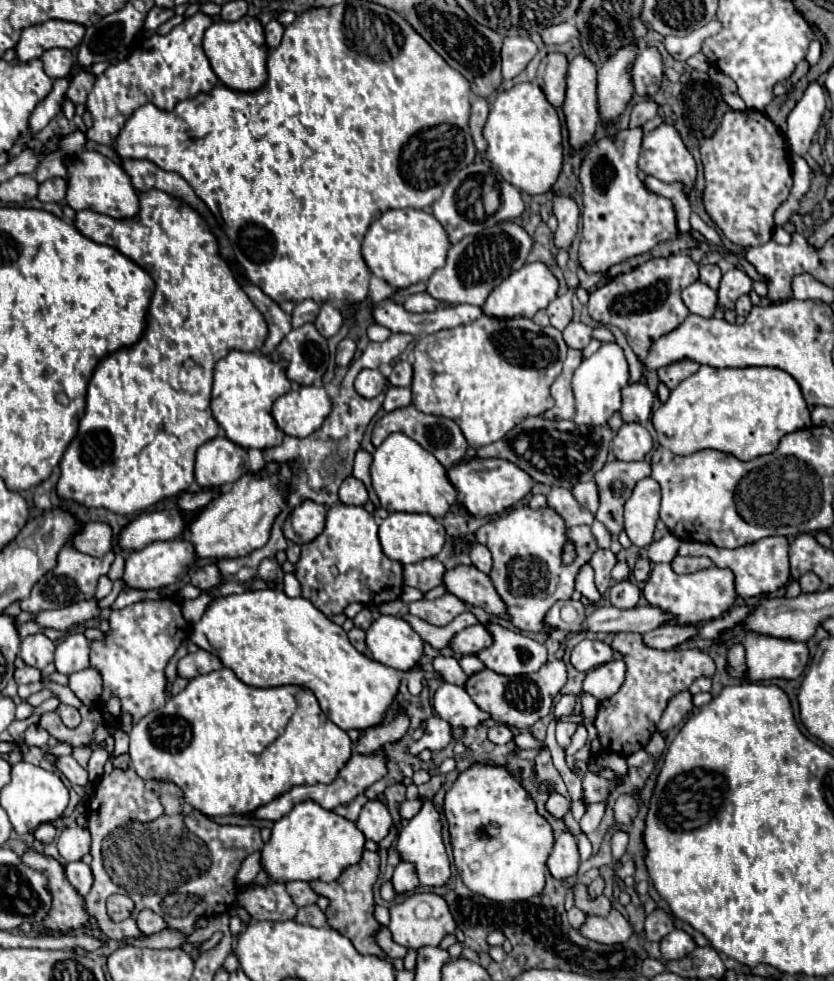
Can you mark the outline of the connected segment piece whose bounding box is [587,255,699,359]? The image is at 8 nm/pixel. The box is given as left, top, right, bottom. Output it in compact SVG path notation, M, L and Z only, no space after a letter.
M669 255L661 259L651 259L645 265L633 269L631 273L625 273L593 291L589 295L587 309L593 321L617 325L625 333L633 353L643 359L653 341L679 327L689 315L689 309L681 301L681 291L697 279L699 265L689 255Z

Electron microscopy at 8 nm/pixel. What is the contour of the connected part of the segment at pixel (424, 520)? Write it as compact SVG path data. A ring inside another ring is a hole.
M389 513L389 517L385 517L379 525L379 541L381 541L383 553L389 559L409 565L409 563L417 563L417 561L435 557L441 551L441 547L445 543L445 527L441 525L439 519L435 519L431 515Z

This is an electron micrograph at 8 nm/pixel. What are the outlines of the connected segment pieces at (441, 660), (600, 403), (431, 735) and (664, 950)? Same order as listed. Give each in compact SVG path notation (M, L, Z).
M439 655L439 657L433 659L433 667L435 667L435 671L439 671L443 675L443 679L447 683L463 685L467 681L465 671L461 669L461 665L459 665L459 661L455 657L443 657L443 655Z
M609 341L599 347L589 359L585 359L573 375L573 393L575 393L575 403L577 403L577 413L575 413L575 423L583 425L603 425L607 419L621 409L621 387L629 383L629 365L625 359L623 349L619 343Z
M433 715L427 719L427 727L425 727L425 735L409 745L409 753L411 755L419 755L423 749L431 749L431 751L441 751L451 743L451 725L447 721L443 721L441 717Z
M675 929L667 937L661 939L661 955L663 955L663 961L683 959L693 949L695 949L693 939L685 931L681 931L681 929Z

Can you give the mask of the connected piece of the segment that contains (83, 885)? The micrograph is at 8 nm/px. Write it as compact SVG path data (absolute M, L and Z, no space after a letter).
M75 861L75 863L67 863L65 865L65 875L67 875L67 881L77 889L77 893L85 899L91 885L93 885L93 875L91 875L91 869L89 865L81 863L81 861Z

